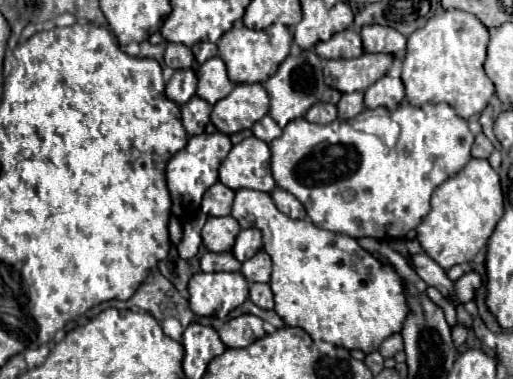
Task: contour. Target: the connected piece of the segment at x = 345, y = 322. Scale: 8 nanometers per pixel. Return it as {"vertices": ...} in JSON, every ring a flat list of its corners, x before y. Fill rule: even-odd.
{"vertices":[[239,189,231,215,239,223,245,223,241,225,243,229,249,227,247,215,253,215,255,227,265,237,263,249,273,261,269,285,275,297,275,313,285,325,301,327,311,337,321,337,335,347,345,347,349,351,361,349,363,353,375,353,387,337,401,333,409,315,405,281,393,265,375,259,357,239,319,229,309,219,291,219,283,215,275,207,271,195,263,191],[297,275,301,277,301,285,297,283]]}

